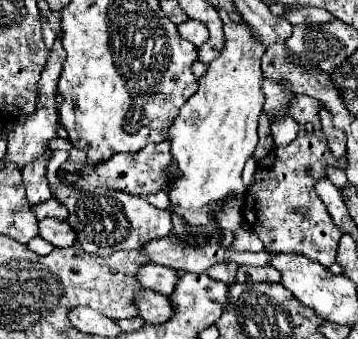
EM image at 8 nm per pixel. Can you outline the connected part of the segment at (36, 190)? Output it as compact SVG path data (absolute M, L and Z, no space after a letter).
M45 150L37 160L29 162L21 174L23 174L23 184L25 184L25 190L27 190L27 200L29 204L41 204L45 200L49 200L53 194L49 190L49 184L47 184L47 174L45 174L45 168L47 168L47 162L49 158L53 156L53 150Z

